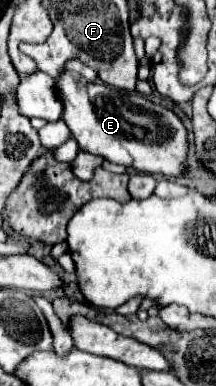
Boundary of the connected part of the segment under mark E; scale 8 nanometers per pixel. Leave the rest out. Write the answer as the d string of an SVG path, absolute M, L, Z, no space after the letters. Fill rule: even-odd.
M64 72L58 80L58 92L64 104L64 122L68 124L72 136L80 144L80 150L102 156L108 162L134 168L136 172L146 174L164 174L164 176L182 176L186 172L186 154L188 154L188 130L182 120L168 108L148 100L138 90L124 92L106 84L92 84L92 90L86 90L84 84L76 80L74 74Z

